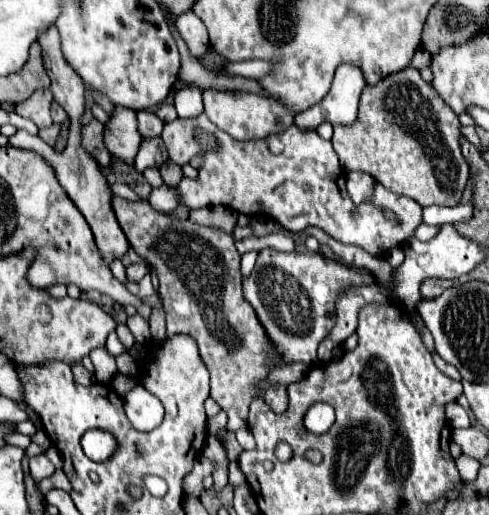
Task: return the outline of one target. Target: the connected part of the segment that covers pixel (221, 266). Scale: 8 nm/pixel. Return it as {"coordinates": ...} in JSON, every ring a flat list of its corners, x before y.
{"coordinates":[[114,195,114,211,118,217,118,223,130,243,130,247,146,259,158,275,158,293,162,297,164,313,166,313,166,329,168,337,186,333,198,341,200,349,200,359,210,371,210,381,212,381,212,393,210,397,228,413,228,431,236,431,244,425,240,421,246,421,248,413,248,403,256,397,262,395,266,403,276,411,282,413,288,407,288,397,286,397,286,387,278,385,272,389,266,389,258,393,254,389,256,383,264,381,268,371,272,367,280,367,284,363,276,363,266,349,270,349,270,341,266,339,266,331,262,329,254,309,248,305,248,301,242,295,242,283,238,283,238,269,240,269,240,253,234,247,234,237,222,229,216,227,204,227,198,225,190,219,176,219,166,213,156,211,148,201,138,201,130,203,122,197]]}

